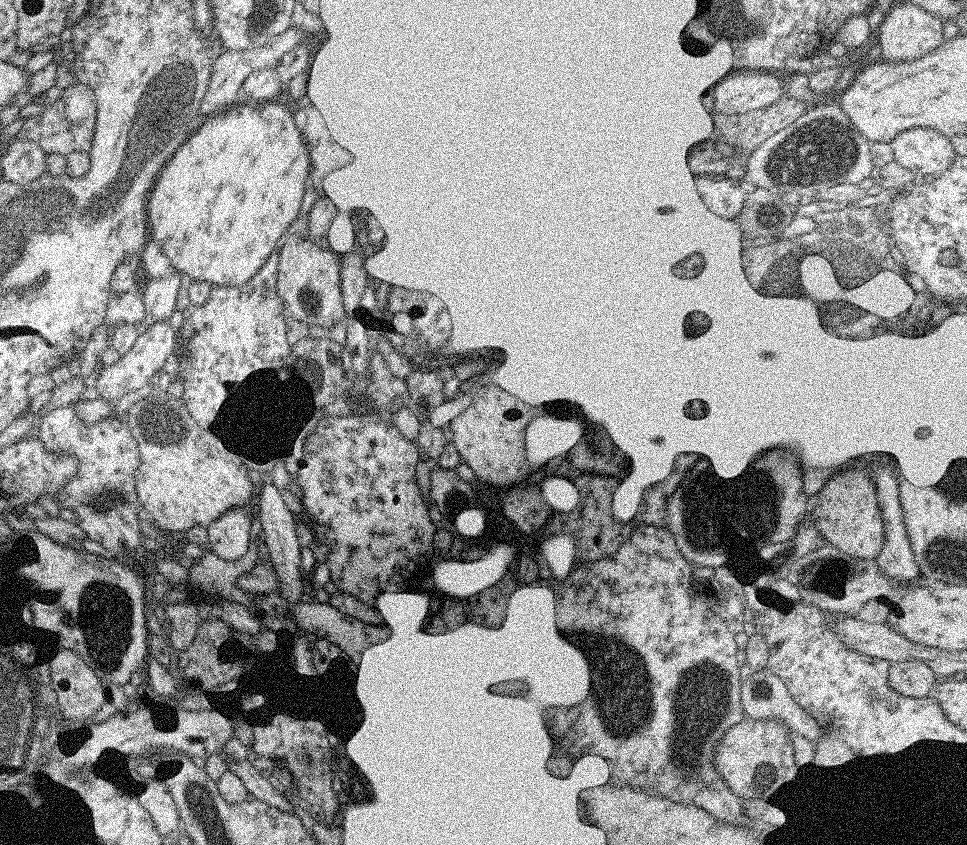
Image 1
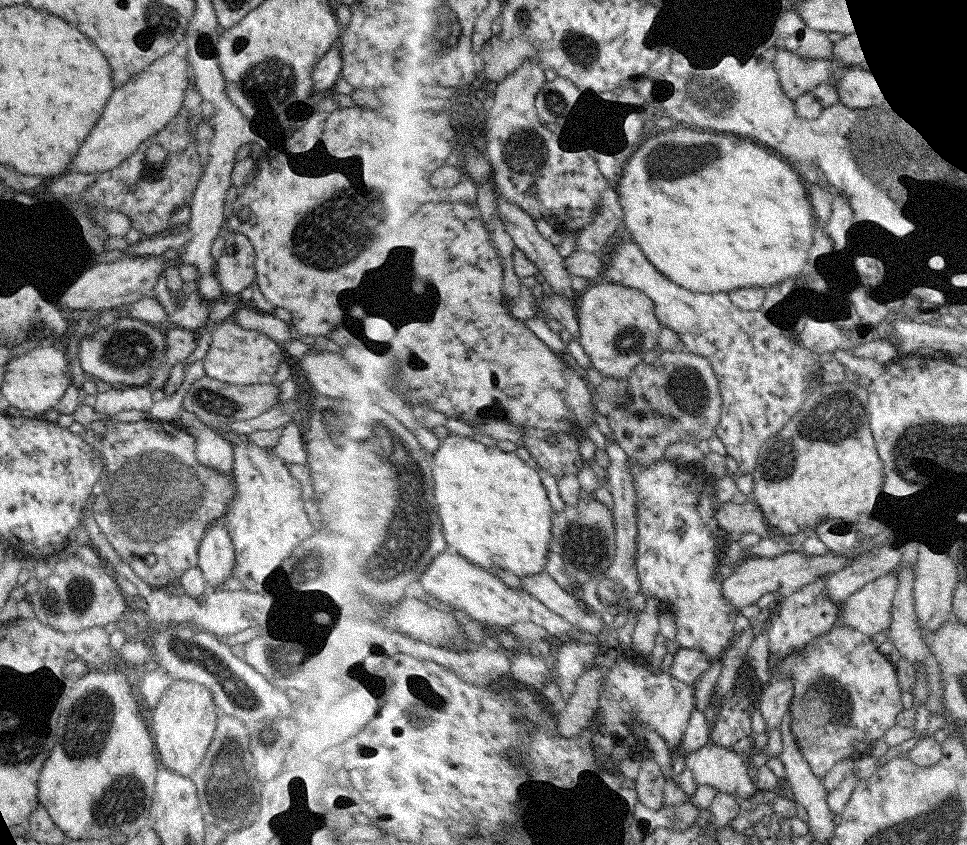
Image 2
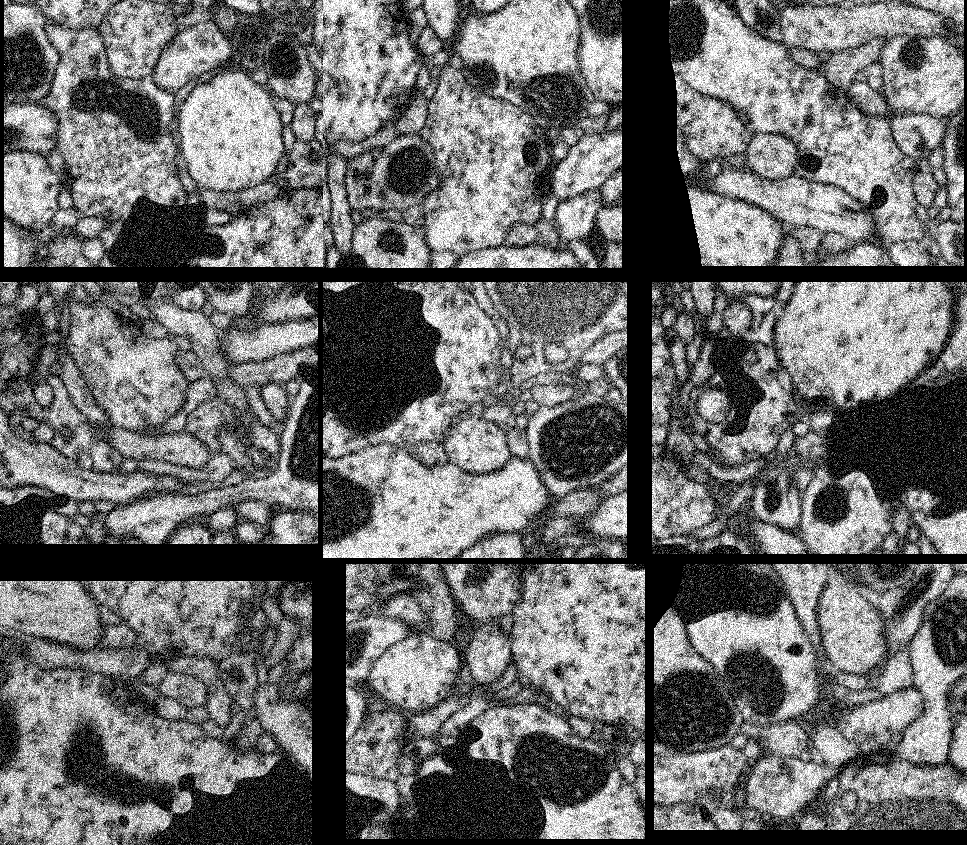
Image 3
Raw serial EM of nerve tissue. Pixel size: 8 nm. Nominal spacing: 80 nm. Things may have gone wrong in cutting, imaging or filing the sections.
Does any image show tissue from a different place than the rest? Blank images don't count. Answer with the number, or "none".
none

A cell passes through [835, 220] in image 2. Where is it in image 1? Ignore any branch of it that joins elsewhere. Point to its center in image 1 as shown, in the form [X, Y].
[128, 309]

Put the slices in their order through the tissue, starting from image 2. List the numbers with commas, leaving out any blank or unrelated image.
2, 3, 1

